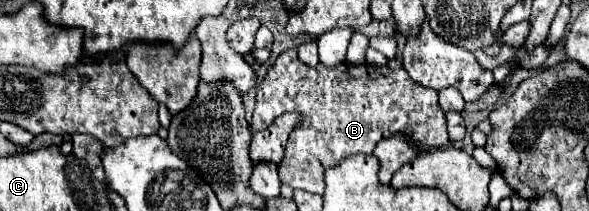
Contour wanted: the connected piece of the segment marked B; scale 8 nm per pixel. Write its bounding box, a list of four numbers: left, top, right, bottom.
[250,48,448,194]

